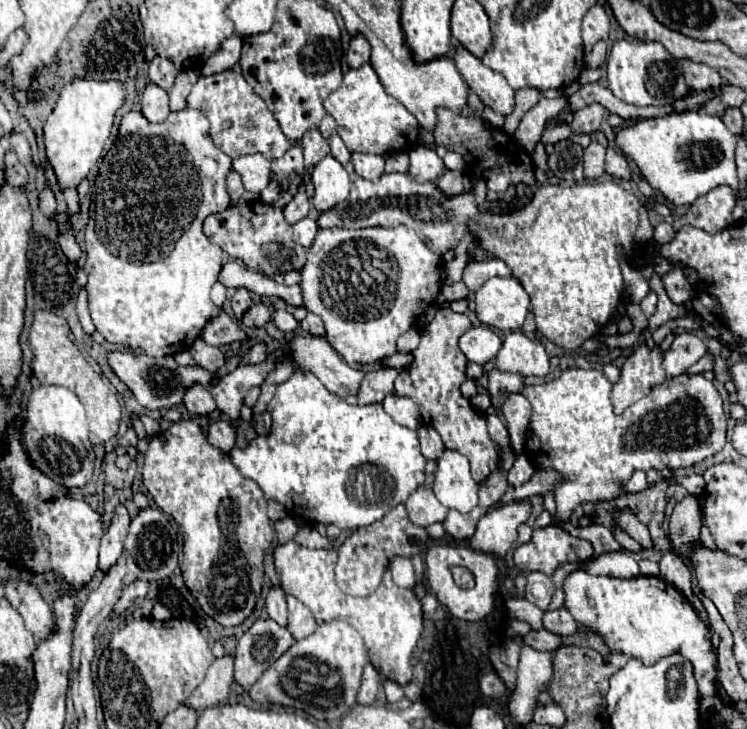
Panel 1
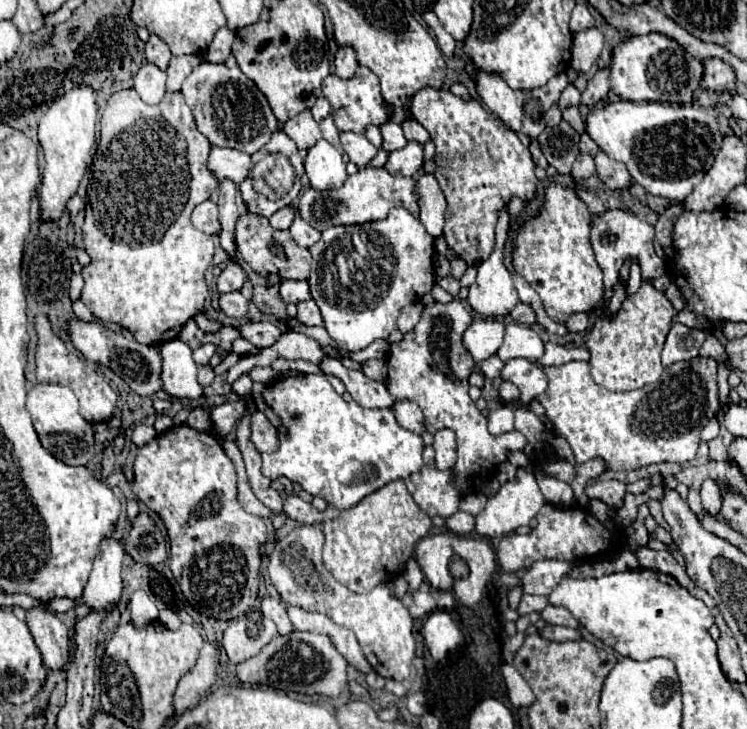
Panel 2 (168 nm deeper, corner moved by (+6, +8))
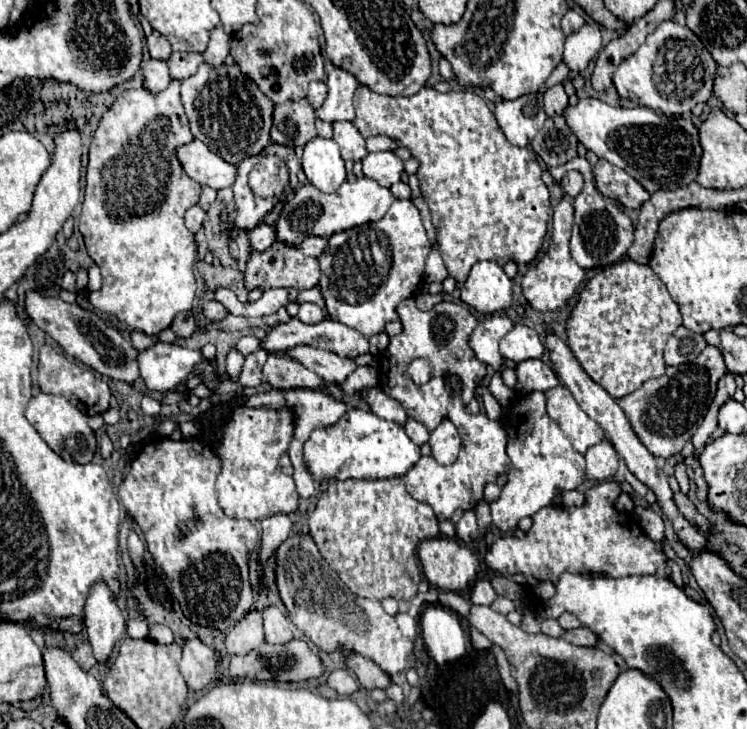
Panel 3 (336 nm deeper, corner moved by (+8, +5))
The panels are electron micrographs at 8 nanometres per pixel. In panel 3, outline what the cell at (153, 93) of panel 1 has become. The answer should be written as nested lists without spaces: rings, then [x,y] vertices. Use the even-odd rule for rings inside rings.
[[[149,60],[143,66],[143,74],[145,74],[145,88],[151,92],[161,92],[167,88],[167,84],[171,82],[169,76],[169,68],[165,60]]]

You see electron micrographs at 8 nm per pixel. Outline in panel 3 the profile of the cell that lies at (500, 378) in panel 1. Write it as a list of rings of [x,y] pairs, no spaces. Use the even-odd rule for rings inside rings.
[[[525,360],[517,364],[517,386],[515,386],[517,392],[533,392],[533,390],[547,392],[559,384],[561,382],[557,374],[543,360]]]

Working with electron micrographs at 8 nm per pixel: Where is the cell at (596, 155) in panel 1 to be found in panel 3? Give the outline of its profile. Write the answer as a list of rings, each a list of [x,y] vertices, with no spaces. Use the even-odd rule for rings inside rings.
[[[571,170],[561,178],[561,190],[565,196],[575,198],[581,192],[581,188],[583,188],[583,176],[577,170]]]

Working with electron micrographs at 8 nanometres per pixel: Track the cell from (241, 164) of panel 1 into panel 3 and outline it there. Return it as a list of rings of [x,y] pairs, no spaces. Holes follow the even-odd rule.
[[[193,140],[191,144],[179,146],[177,156],[185,174],[199,184],[223,190],[233,186],[235,182],[237,168],[225,162],[221,156],[213,154],[201,140]]]

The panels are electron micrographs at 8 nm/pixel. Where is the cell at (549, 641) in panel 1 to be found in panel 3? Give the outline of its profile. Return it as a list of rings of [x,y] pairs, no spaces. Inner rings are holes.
[[[575,628],[575,630],[567,630],[563,634],[563,638],[571,644],[577,646],[595,646],[597,644],[597,634],[593,634],[589,628]]]

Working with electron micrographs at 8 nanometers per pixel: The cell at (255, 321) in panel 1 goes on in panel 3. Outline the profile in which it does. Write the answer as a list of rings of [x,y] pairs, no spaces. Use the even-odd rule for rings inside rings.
[[[217,300],[205,302],[205,304],[203,304],[203,312],[205,312],[205,318],[207,318],[209,322],[217,322],[217,320],[223,320],[223,318],[227,316],[225,306],[223,306],[221,302],[217,302]]]

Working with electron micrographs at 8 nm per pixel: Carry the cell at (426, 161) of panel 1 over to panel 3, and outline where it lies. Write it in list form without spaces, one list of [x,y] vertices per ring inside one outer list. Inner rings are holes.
[[[393,152],[367,154],[361,160],[361,164],[363,164],[363,174],[385,188],[399,182],[403,174],[403,160],[397,158]]]

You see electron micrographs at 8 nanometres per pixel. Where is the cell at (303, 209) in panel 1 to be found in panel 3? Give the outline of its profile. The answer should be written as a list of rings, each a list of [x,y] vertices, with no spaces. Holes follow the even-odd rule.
[[[269,224],[257,226],[255,230],[251,230],[249,234],[249,246],[255,252],[265,252],[271,244],[275,242],[275,228]]]

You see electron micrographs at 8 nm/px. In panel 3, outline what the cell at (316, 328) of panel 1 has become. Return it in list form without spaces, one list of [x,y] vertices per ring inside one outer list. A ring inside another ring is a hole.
[[[303,302],[301,308],[299,308],[299,314],[297,318],[305,324],[319,324],[321,320],[325,320],[325,314],[323,310],[317,306],[317,304],[309,304],[309,302]]]

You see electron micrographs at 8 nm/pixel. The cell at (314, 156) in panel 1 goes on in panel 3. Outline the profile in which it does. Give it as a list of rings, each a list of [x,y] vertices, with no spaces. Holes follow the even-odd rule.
[[[307,98],[275,104],[271,140],[283,146],[305,146],[317,136],[315,112]]]

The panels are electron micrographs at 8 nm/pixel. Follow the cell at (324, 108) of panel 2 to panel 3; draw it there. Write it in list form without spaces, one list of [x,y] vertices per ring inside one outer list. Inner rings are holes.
[[[311,82],[311,84],[309,84],[307,100],[309,100],[309,104],[311,104],[313,108],[319,108],[319,106],[323,104],[325,96],[327,96],[327,86],[325,86],[325,82]]]

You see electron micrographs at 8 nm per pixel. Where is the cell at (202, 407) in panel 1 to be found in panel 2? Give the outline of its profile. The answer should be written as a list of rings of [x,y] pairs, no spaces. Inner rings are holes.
[[[167,341],[161,345],[163,357],[163,389],[171,397],[179,399],[199,399],[203,397],[203,387],[197,381],[197,365],[191,357],[191,349],[179,341]]]

